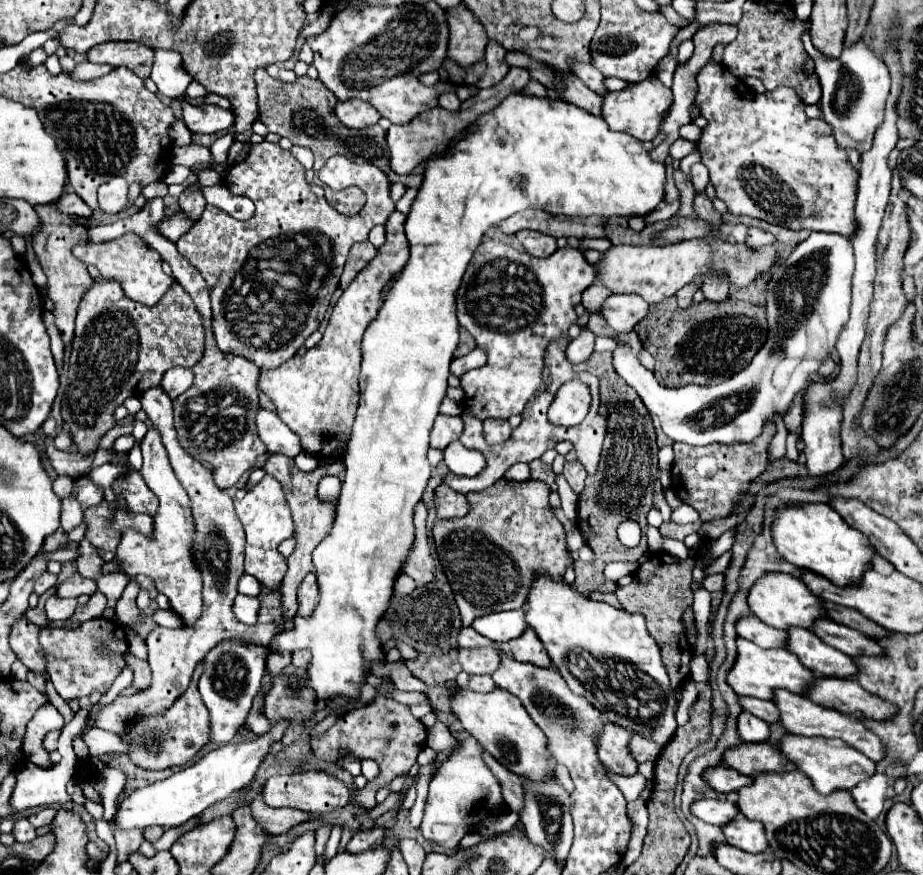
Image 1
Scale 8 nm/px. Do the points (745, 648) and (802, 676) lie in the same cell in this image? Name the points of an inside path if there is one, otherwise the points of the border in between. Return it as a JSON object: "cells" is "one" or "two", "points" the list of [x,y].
{"cells":"one","points":[[781,669]]}

